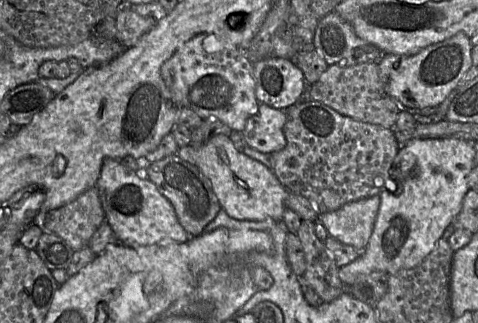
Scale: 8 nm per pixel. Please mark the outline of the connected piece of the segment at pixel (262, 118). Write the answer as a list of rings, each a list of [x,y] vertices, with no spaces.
[[[260,103],[258,112],[248,118],[243,130],[246,144],[263,153],[283,149],[286,145],[285,122],[285,111]]]

